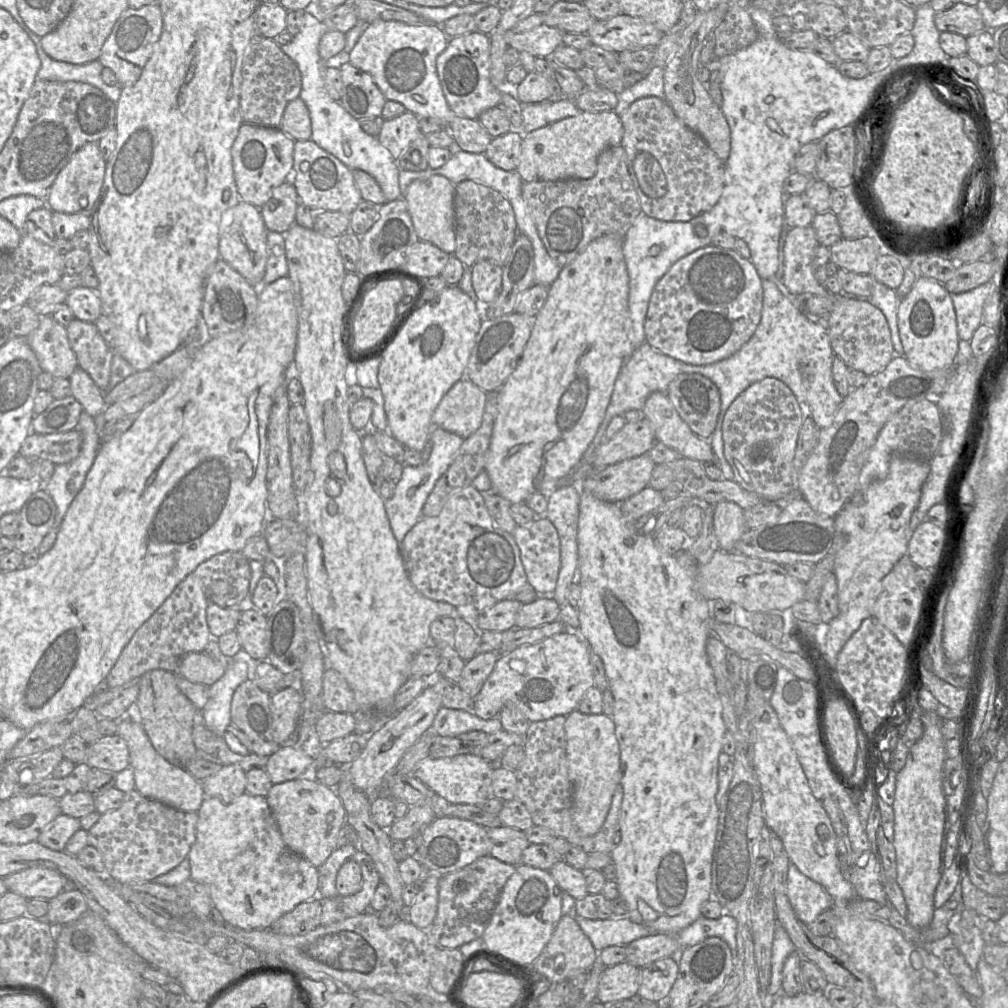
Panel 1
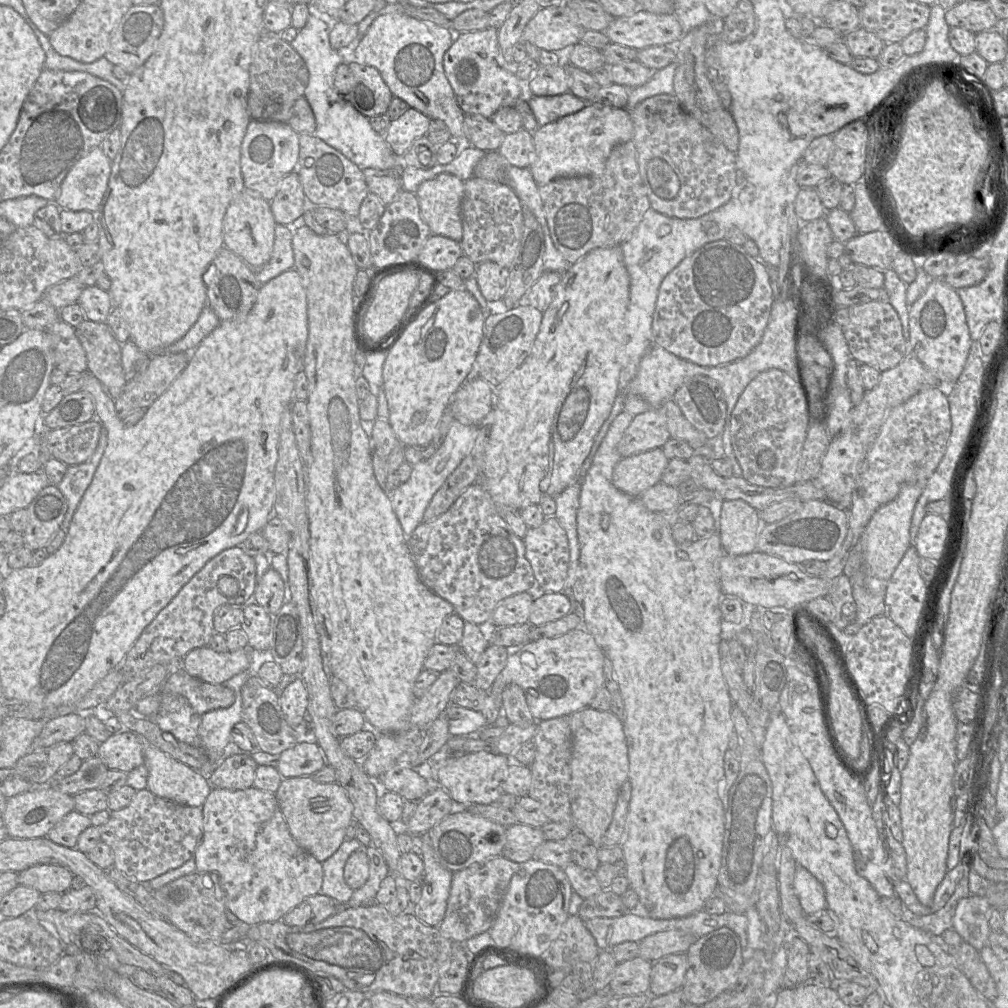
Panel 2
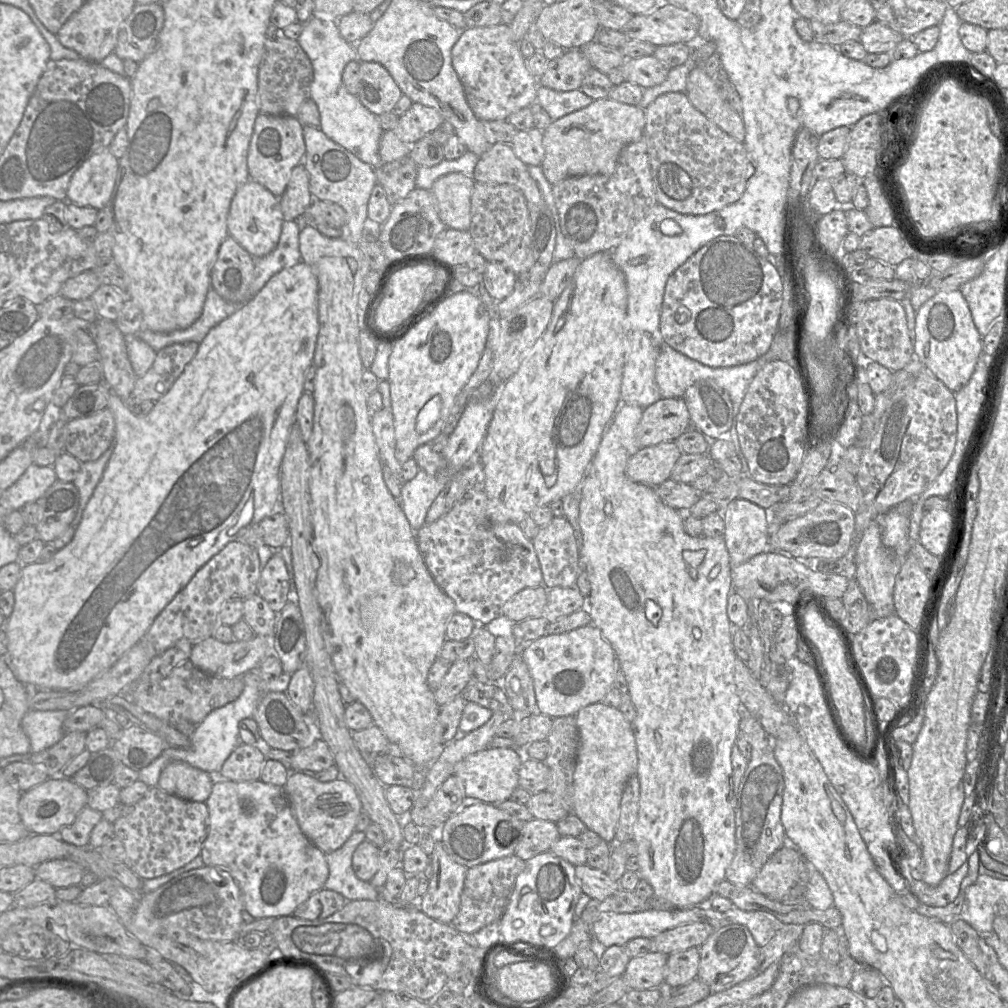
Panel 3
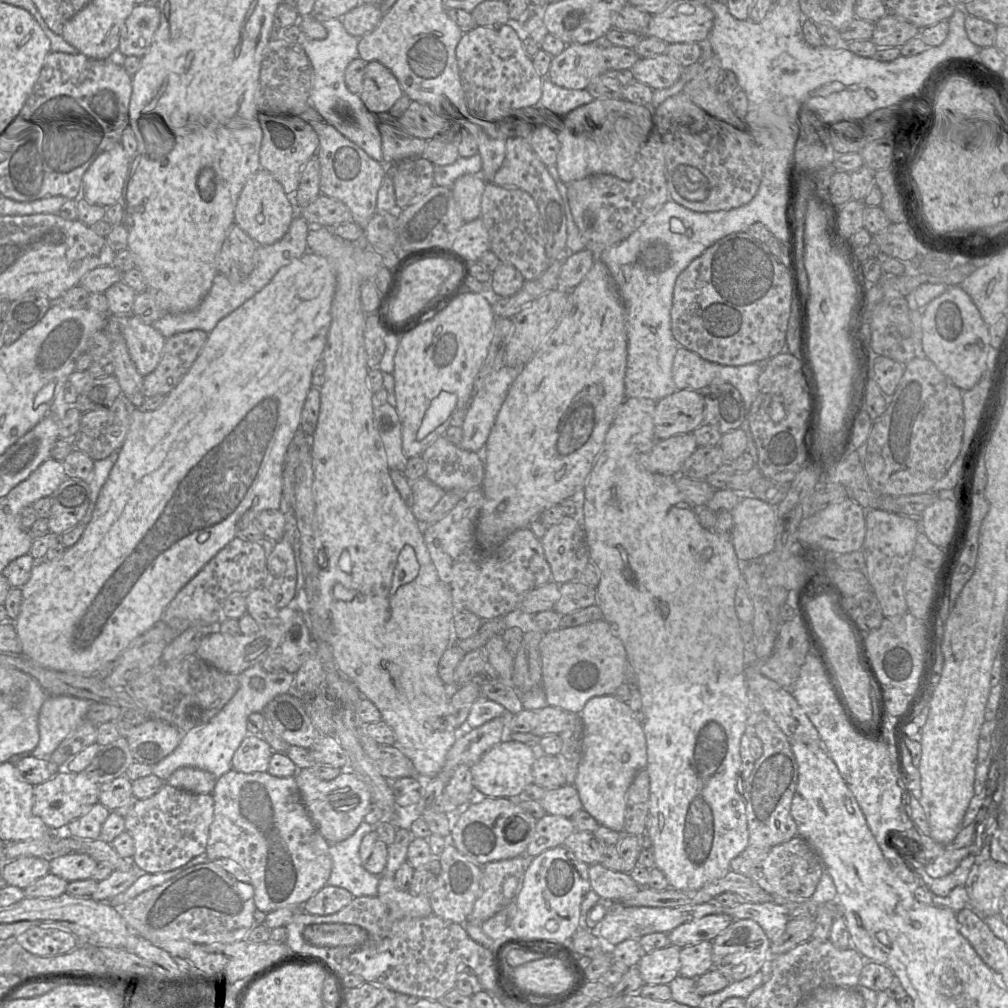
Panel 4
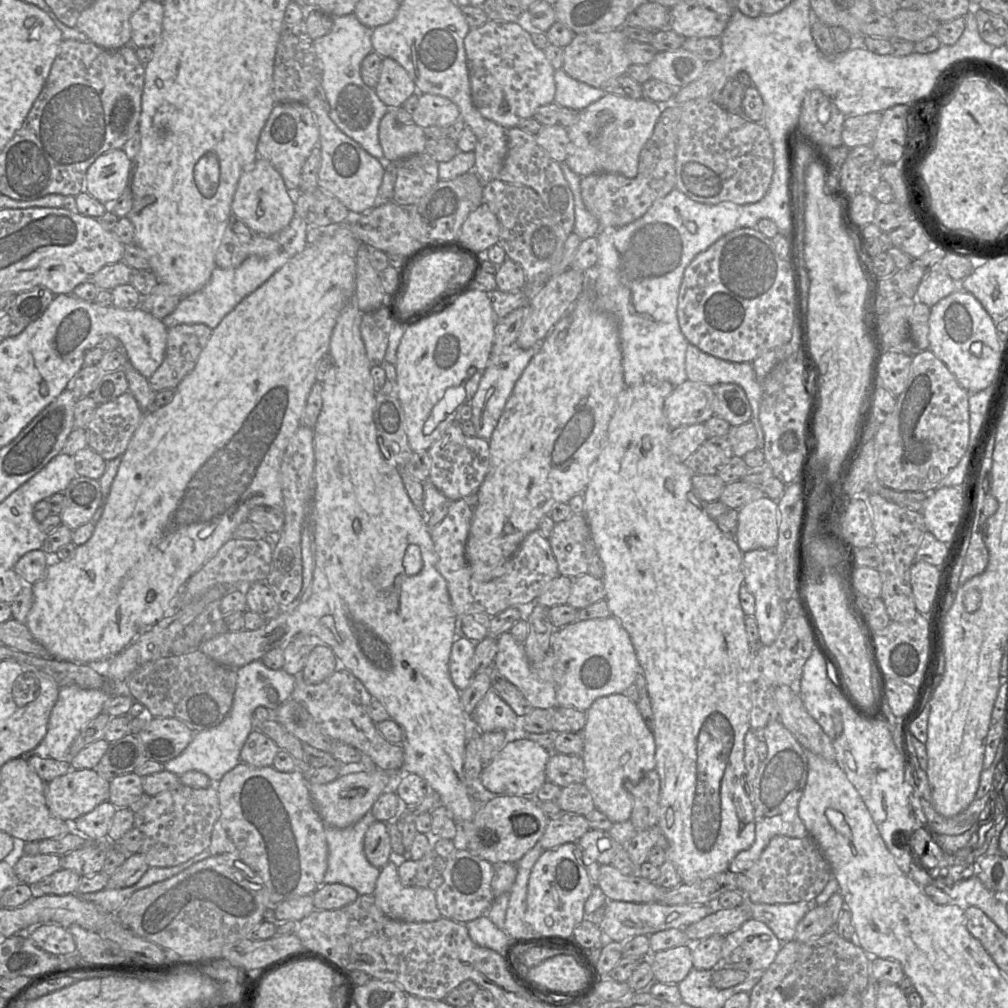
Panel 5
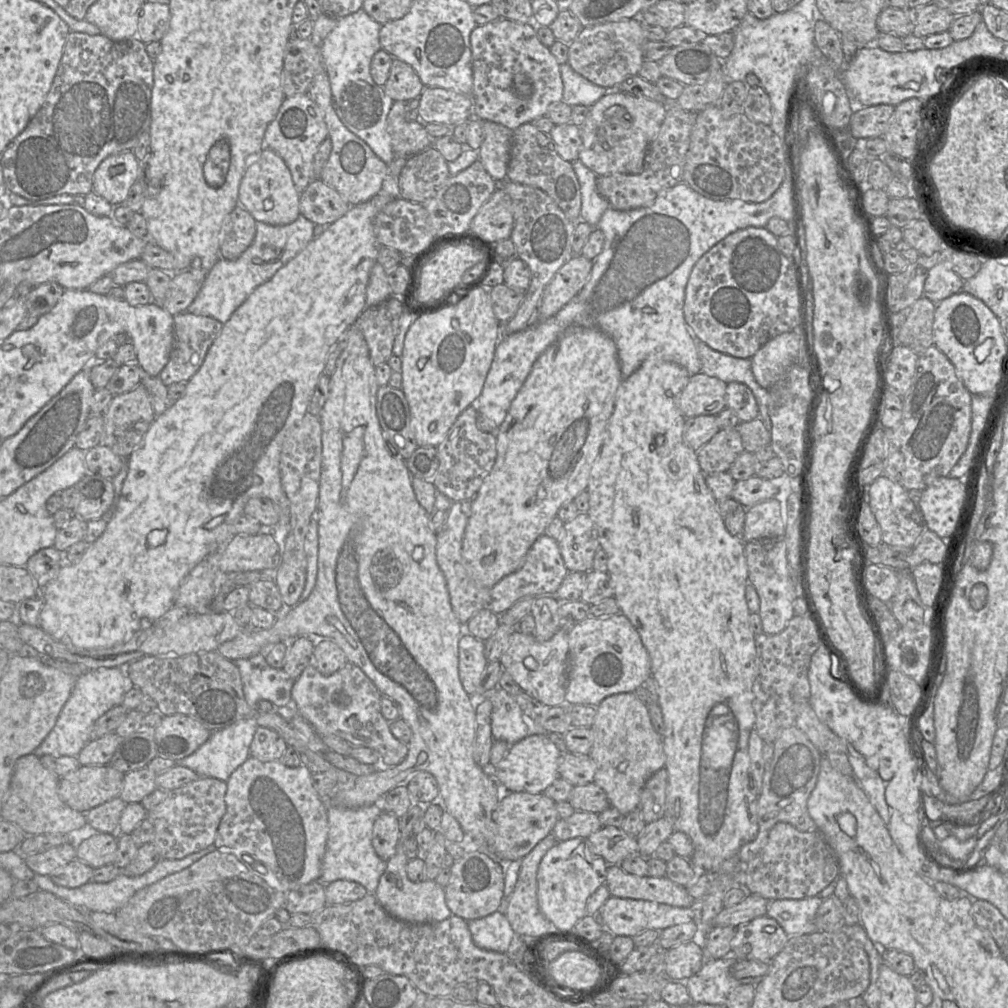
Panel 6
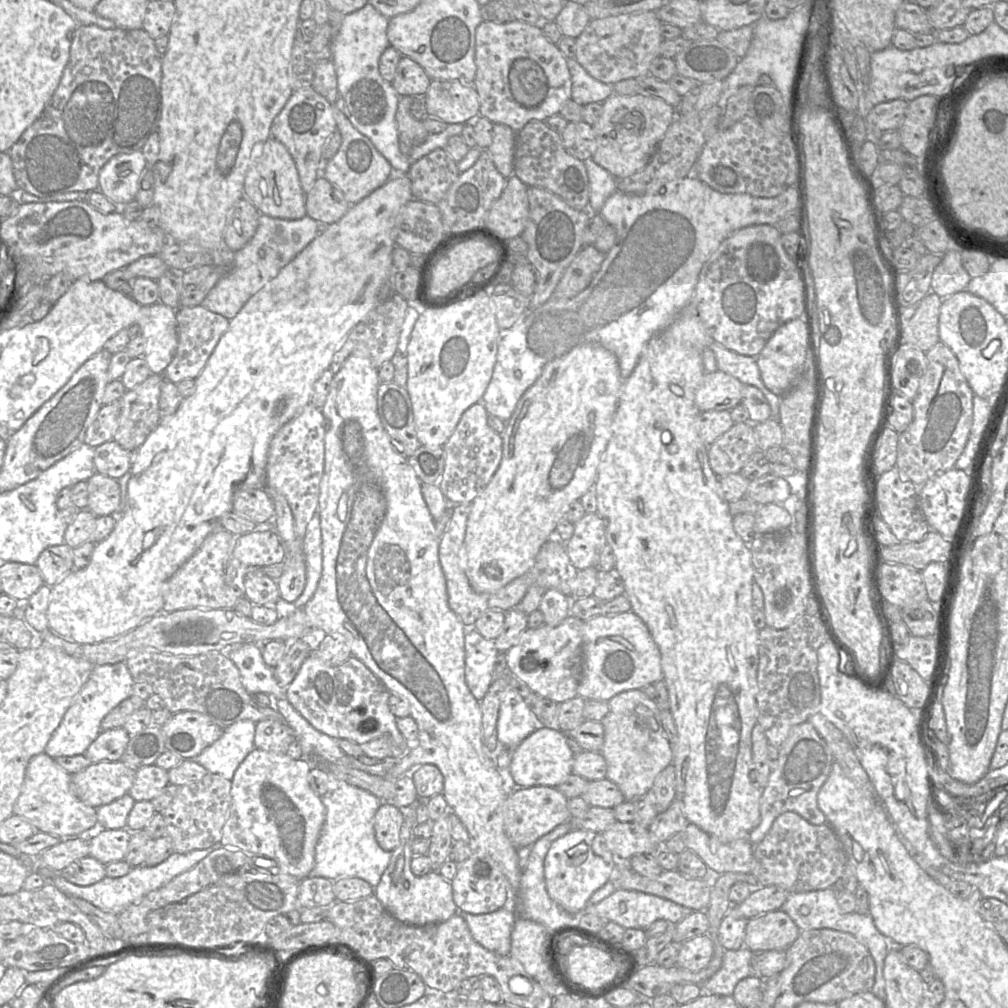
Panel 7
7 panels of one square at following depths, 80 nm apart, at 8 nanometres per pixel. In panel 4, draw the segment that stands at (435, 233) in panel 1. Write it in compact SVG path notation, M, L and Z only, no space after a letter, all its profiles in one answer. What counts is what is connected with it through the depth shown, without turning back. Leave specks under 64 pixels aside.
M479 174L459 177L451 186L464 222L480 217L481 198L487 181Z

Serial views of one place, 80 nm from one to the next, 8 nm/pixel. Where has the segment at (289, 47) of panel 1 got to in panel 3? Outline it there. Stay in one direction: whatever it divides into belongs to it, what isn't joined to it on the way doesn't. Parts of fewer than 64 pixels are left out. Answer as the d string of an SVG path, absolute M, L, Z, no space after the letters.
M311 17L303 24L303 30L296 41L309 57L313 67L310 95L320 113L320 129L328 138L364 163L372 167L384 164L379 156L379 143L384 131L376 115L366 109L357 96L349 93L342 81L345 66L357 59L357 53L354 45L340 35L337 20L323 21Z

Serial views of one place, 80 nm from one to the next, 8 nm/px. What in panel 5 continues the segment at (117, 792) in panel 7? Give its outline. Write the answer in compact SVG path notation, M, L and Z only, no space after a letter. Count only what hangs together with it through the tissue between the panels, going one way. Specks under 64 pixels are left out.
M71 769L46 783L46 804L53 816L75 821L108 801L109 787L110 781L94 769Z

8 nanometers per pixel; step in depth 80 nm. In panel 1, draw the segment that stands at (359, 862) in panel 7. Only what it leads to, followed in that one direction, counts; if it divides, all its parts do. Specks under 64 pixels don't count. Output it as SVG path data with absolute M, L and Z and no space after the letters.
M344 845L336 848L326 861L319 866L319 884L318 895L319 898L332 898L338 896L336 889L336 876L340 867L346 860L351 860L351 856L358 852L354 845Z

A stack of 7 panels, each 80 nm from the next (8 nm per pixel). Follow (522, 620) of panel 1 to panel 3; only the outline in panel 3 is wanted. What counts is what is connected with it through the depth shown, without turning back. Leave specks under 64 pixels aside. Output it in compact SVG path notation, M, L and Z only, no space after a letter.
M576 586L548 589L547 604L542 617L553 622L583 608L585 597Z

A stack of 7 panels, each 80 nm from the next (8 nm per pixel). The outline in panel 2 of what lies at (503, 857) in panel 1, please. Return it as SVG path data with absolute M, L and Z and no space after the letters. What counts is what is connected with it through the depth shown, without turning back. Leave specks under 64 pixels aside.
M513 824L506 827L506 841L501 855L521 864L531 859L536 848L545 841L540 827Z

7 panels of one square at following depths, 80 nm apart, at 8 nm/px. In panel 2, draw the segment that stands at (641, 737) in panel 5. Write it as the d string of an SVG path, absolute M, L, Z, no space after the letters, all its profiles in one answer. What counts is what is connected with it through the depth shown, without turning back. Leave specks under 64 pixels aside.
M589 706L571 714L572 732L571 757L571 810L574 828L583 832L596 847L606 833L616 806L620 787L628 780L629 757L623 722L610 710L600 711Z

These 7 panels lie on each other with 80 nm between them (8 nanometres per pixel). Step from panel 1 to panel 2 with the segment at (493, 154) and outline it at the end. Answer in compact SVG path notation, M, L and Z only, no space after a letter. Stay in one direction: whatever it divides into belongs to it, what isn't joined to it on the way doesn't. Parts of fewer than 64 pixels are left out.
M522 129L515 133L506 134L497 151L511 166L527 168L535 160L533 133Z

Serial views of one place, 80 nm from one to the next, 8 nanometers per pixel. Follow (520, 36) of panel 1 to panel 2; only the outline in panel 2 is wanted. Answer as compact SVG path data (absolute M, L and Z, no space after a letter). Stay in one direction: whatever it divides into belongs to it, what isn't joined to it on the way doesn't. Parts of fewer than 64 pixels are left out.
M565 2L540 8L525 26L521 40L543 50L558 52L578 44L585 31L577 14Z

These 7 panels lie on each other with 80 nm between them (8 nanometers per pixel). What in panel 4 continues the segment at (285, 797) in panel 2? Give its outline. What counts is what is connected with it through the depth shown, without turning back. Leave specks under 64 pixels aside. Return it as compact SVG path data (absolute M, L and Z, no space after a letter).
M299 769L294 777L310 818L329 844L349 838L362 823L372 804L366 784L349 770L343 770L330 781L319 779L310 769Z

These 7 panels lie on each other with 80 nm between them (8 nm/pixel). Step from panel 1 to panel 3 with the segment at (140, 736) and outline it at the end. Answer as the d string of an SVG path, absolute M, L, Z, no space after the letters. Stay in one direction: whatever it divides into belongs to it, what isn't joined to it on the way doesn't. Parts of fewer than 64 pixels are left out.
M173 761L161 772L157 787L185 800L206 802L212 792L214 776L186 762Z

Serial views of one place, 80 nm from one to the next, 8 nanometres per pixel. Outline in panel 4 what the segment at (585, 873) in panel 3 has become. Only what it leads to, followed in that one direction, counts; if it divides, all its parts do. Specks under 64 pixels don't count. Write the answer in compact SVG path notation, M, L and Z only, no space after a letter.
M600 863L589 865L588 877L591 890L603 899L623 899L641 889L629 873L612 871Z

